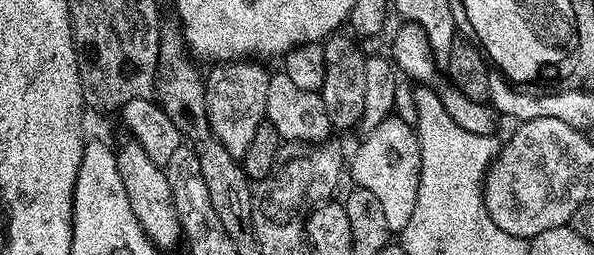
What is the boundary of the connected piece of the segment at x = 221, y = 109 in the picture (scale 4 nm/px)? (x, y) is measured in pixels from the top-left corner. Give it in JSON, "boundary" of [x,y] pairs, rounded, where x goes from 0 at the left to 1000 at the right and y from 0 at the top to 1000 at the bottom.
{"boundary":[[[428,231],[377,239],[359,259],[355,286],[345,290],[347,463],[357,490],[357,529],[384,576],[384,608],[406,624],[424,561],[431,514],[448,475],[451,404],[451,325],[458,298],[446,251]]]}

